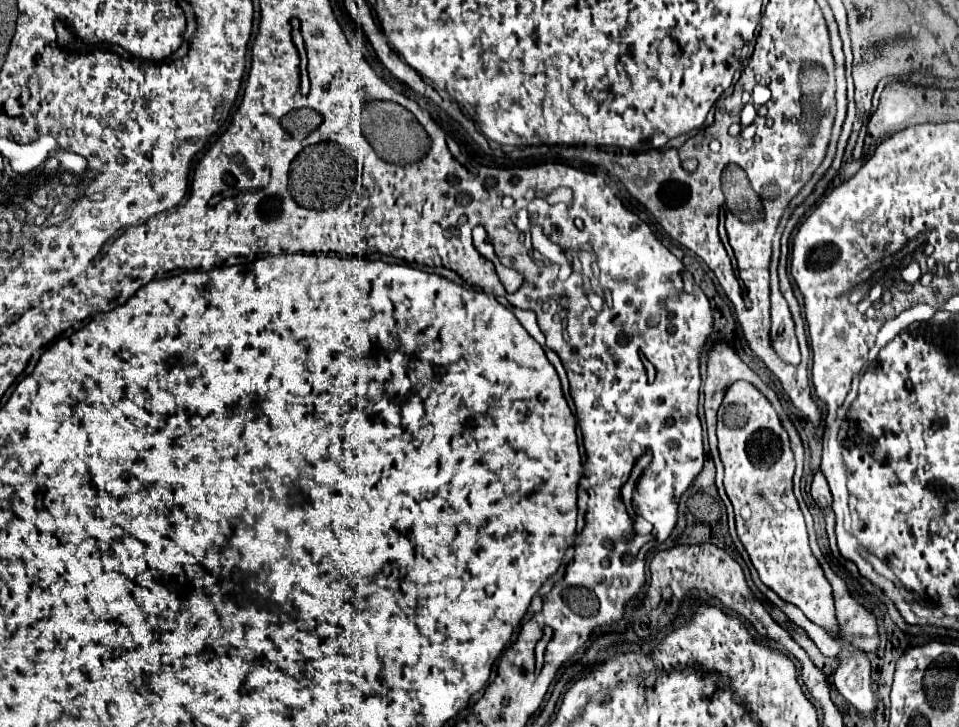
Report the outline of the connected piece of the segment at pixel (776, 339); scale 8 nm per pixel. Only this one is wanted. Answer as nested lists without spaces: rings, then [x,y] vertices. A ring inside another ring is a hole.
[[[771,279],[771,345],[787,365],[799,365],[801,355],[793,331],[793,319],[787,301],[779,291],[777,279]]]

